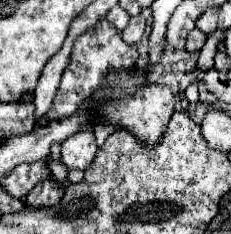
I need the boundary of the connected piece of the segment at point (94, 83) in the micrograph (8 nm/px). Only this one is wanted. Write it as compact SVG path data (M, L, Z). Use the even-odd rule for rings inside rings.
M100 20L96 26L92 26L88 32L78 36L78 40L74 42L74 48L70 54L70 64L66 66L66 70L62 74L62 82L60 82L58 94L54 98L54 104L48 112L48 118L58 120L58 118L72 116L72 112L76 112L76 108L100 88L100 84L104 82L104 76L108 74L110 68L134 66L136 60L138 60L138 52L134 46L128 46L122 40L122 32L118 28L112 28L112 24L108 24L108 20Z

